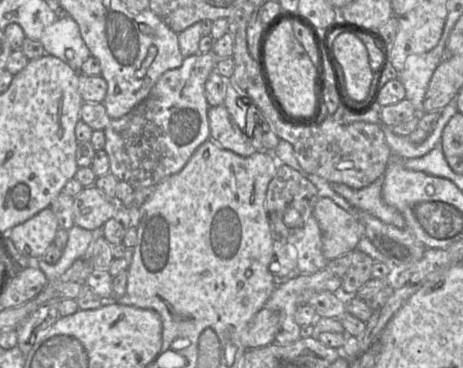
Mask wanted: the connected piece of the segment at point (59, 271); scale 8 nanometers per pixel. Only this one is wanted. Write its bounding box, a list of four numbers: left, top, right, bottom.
[26,224,101,281]

